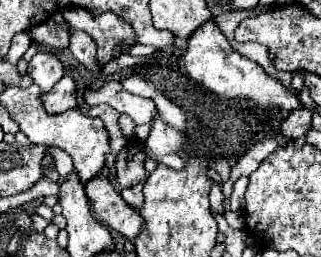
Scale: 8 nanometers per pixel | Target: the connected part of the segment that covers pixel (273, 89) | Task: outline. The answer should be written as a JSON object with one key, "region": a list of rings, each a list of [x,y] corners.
{"region":[[[207,20],[201,26],[201,30],[195,30],[195,34],[191,34],[191,38],[187,38],[187,50],[185,50],[183,58],[185,58],[185,68],[187,68],[189,76],[195,82],[199,82],[201,86],[215,92],[217,96],[249,98],[259,104],[271,104],[271,106],[285,108],[289,112],[295,108],[301,108],[301,102],[287,88],[283,88],[275,78],[267,76],[261,66],[239,56],[231,48],[227,38],[221,34],[221,30],[215,26],[213,20]]]}

